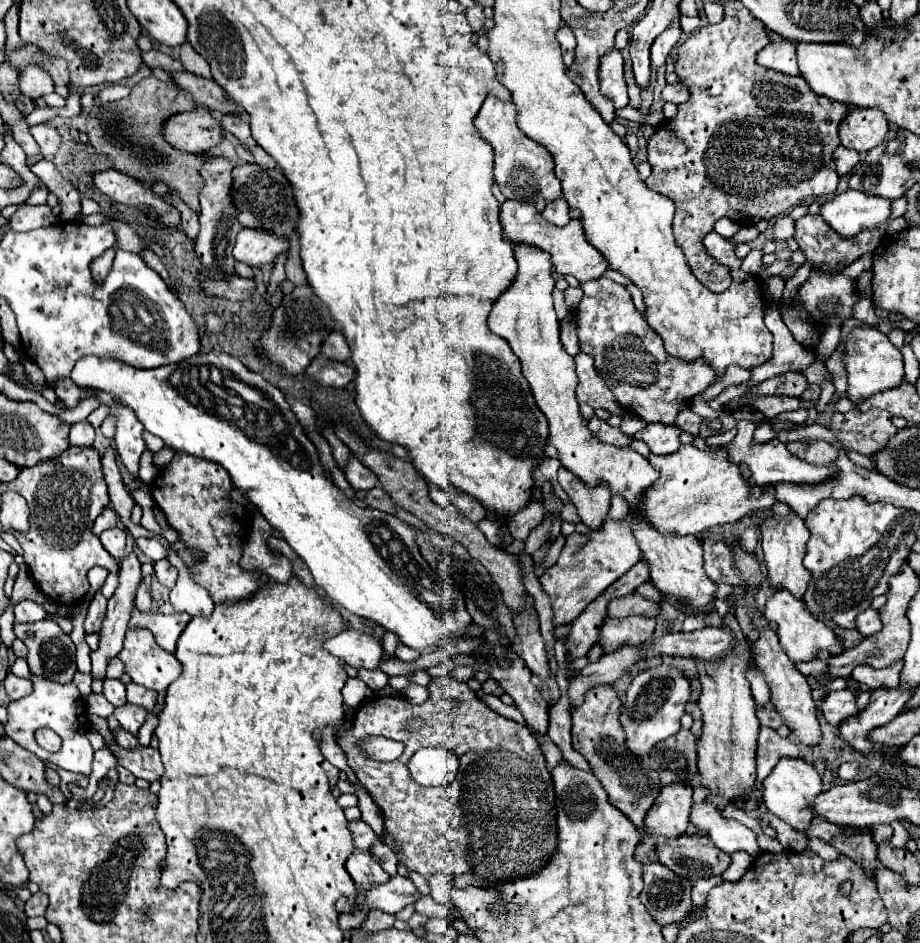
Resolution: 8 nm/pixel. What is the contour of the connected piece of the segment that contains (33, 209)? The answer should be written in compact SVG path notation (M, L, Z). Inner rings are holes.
M19 204L17 212L9 220L9 226L13 230L33 230L33 228L51 226L51 224L57 224L57 222L59 222L59 218L53 216L53 212L47 204L41 204L41 206Z

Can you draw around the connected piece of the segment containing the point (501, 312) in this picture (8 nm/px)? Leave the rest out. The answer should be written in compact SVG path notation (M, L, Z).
M515 246L515 258L519 264L517 276L507 292L503 292L489 314L489 328L505 338L521 360L523 376L531 386L533 398L537 406L549 420L549 444L559 450L561 464L579 476L589 486L595 486L599 480L607 482L613 494L621 494L629 506L641 500L645 488L649 488L659 474L655 474L653 466L631 448L615 448L609 444L601 444L591 438L585 420L579 416L577 404L577 374L575 360L569 356L559 340L559 320L553 308L553 278L551 278L551 256L543 250L529 246Z

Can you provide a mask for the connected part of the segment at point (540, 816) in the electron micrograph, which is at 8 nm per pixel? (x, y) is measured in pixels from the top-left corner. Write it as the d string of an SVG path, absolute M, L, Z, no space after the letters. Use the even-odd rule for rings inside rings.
M445 674L443 678L433 678L429 684L429 694L431 698L421 706L415 706L401 696L373 696L357 710L353 730L339 742L357 780L367 788L367 792L379 806L385 822L385 834L393 834L399 840L403 854L401 858L409 870L415 870L423 876L439 872L451 874L455 878L455 888L497 886L513 878L527 878L531 874L537 874L553 858L557 846L555 790L537 738L527 726L493 712L489 706L477 700L477 696L469 690L465 682L453 680L449 674ZM445 698L461 698L459 708L443 710L441 700ZM413 716L421 716L425 720L435 722L431 728L425 728L417 734L409 734L405 730L405 720ZM371 736L401 740L405 742L405 752L393 762L373 760L359 746L359 742ZM423 746L443 746L451 752L457 752L461 760L461 772L451 786L423 788L417 786L413 778L409 778L411 774L407 770L407 762L411 760L413 752Z

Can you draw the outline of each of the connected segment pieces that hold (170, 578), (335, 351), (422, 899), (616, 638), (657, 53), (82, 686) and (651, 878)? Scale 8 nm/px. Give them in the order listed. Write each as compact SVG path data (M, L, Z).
M159 560L155 564L155 576L159 578L159 582L163 586L173 588L175 586L175 580L177 580L177 568L169 560Z
M333 330L321 344L321 356L331 360L349 360L349 346L345 342L345 336L339 330Z
M419 896L419 900L415 902L415 910L419 914L439 916L439 918L447 918L447 914L449 914L449 908L443 906L443 904L437 904L431 896Z
M629 616L629 618L609 618L601 626L601 646L603 652L613 652L621 646L643 646L651 634L655 632L657 620L643 618L643 616Z
M675 20L663 34L659 34L655 38L655 42L651 46L651 68L653 70L659 70L661 66L665 66L671 48L679 42L679 36L681 36L681 28L679 28L679 22Z
M77 672L77 674L75 674L75 678L73 678L73 682L75 682L75 686L79 688L79 692L83 694L83 698L91 694L91 676Z
M661 862L643 866L643 882L641 902L659 926L681 922L693 910L691 882L679 878Z

